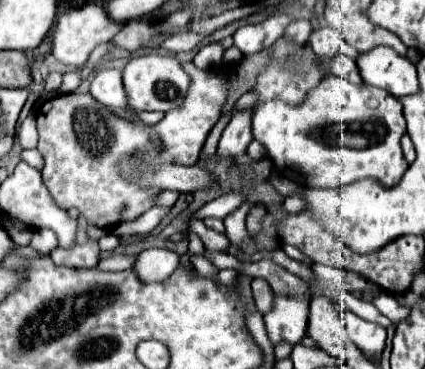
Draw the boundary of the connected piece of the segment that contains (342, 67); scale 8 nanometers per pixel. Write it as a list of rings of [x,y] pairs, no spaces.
[[[337,55],[337,57],[333,59],[331,73],[333,73],[333,75],[337,75],[337,77],[347,79],[347,81],[349,81],[349,83],[353,83],[353,85],[363,83],[363,81],[361,81],[361,77],[359,77],[359,69],[355,67],[355,61],[353,61],[353,59],[349,59],[349,57],[345,57],[345,55]]]

